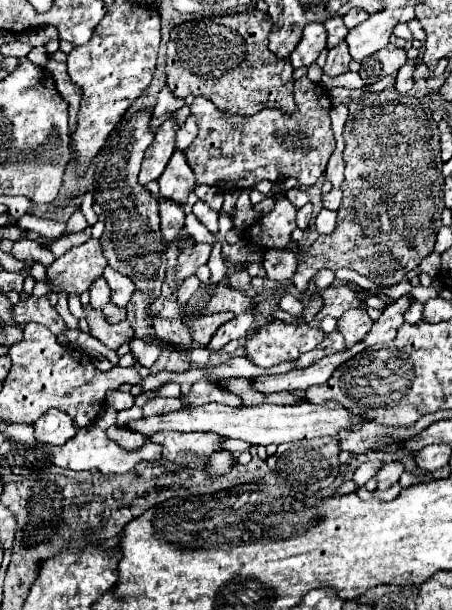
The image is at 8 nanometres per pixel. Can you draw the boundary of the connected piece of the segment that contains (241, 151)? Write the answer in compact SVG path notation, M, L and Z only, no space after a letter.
M302 77L294 83L294 101L298 107L294 115L286 115L278 109L264 109L256 115L242 117L242 115L222 113L220 109L214 107L214 103L206 101L204 97L196 97L190 105L190 115L196 117L198 137L184 151L188 165L196 175L196 183L204 183L208 187L220 187L220 189L234 189L234 187L252 187L262 179L274 183L278 177L296 177L302 187L314 185L318 177L324 173L326 163L336 145L330 117L328 117L332 103L324 87L320 83L312 83L308 77Z

